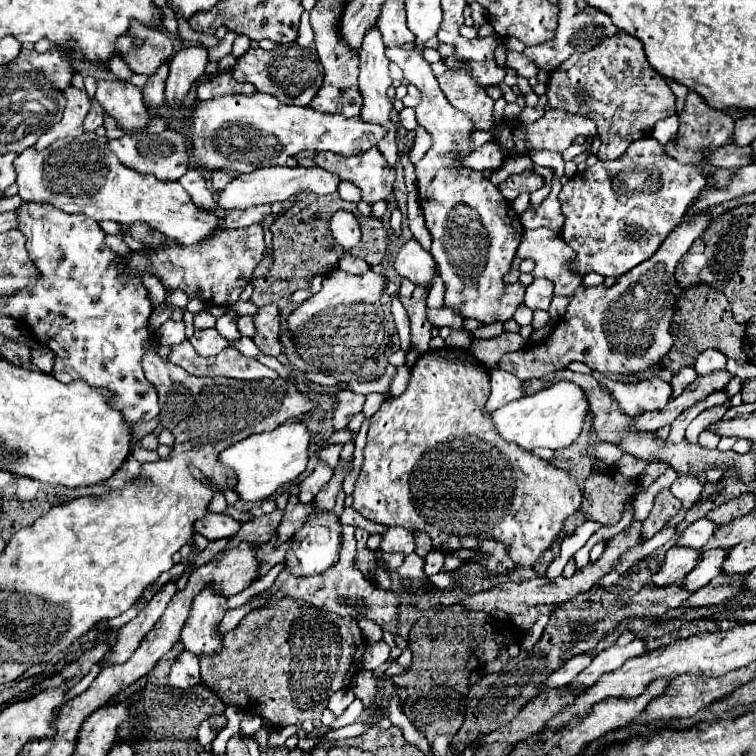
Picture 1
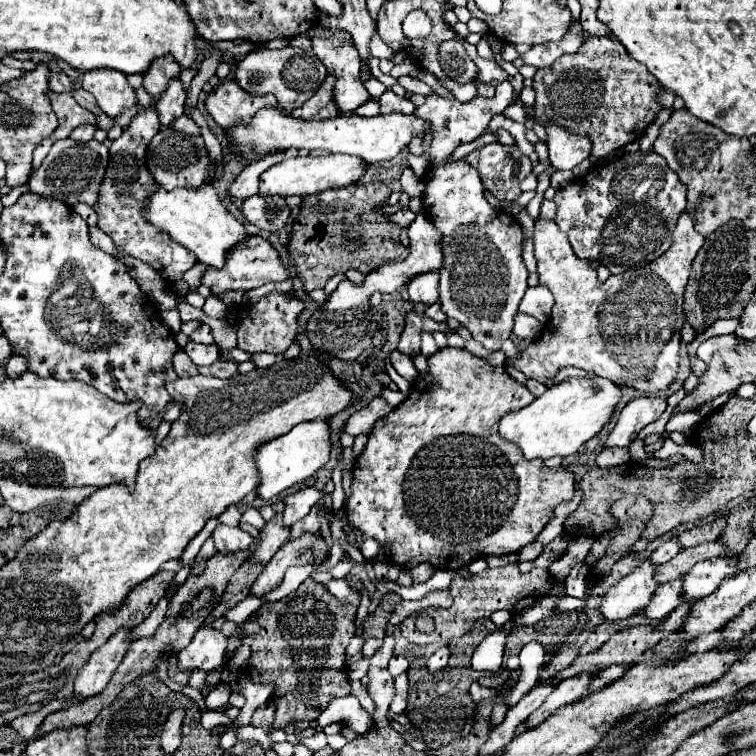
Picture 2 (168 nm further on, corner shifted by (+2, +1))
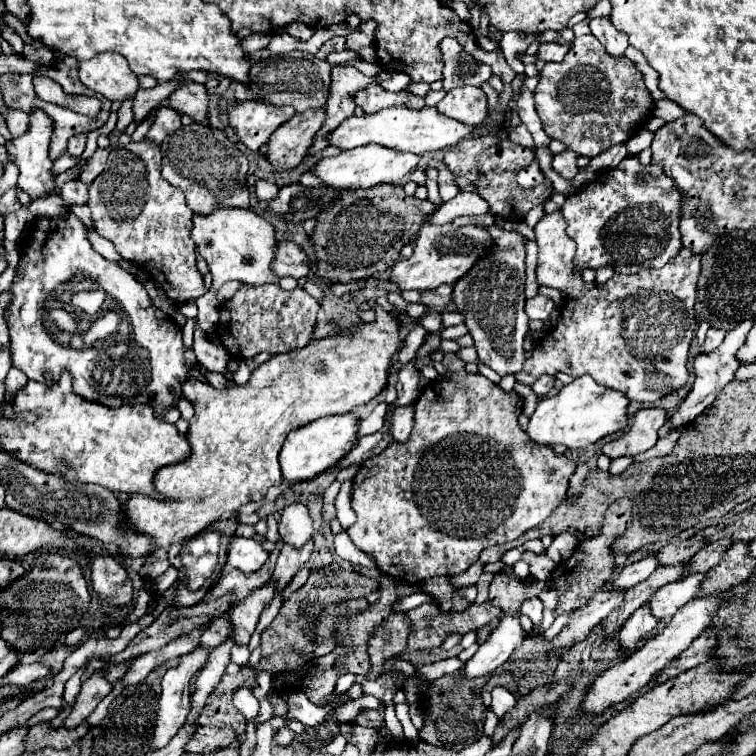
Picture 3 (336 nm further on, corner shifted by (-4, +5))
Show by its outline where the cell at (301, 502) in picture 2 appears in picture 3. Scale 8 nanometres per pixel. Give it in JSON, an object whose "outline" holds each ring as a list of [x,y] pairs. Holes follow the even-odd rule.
{"outline":[[[292,503],[282,509],[282,519],[278,523],[280,537],[284,543],[290,543],[294,547],[302,547],[314,533],[310,511],[306,503]]]}

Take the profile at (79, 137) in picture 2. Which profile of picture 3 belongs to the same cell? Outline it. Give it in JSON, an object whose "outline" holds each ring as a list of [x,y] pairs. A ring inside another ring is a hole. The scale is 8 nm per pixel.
{"outline":[[[78,133],[78,135],[74,135],[74,137],[68,141],[68,153],[74,155],[74,157],[80,157],[82,151],[84,151],[84,147],[86,147],[86,137],[88,137],[88,133]]]}

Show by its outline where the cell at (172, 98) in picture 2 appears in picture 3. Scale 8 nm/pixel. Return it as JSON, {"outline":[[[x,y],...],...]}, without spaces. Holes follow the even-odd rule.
{"outline":[[[160,107],[158,113],[160,115],[156,115],[156,119],[154,119],[154,123],[152,123],[146,139],[150,139],[150,141],[154,141],[154,143],[160,145],[166,135],[170,135],[172,131],[176,131],[176,129],[182,127],[182,121],[180,121],[182,113],[178,113],[172,107]]]}

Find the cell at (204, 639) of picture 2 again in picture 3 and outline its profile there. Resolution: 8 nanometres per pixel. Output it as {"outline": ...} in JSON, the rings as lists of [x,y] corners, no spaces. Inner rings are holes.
{"outline":[[[200,645],[200,649],[194,649],[194,653],[180,657],[180,663],[166,671],[162,679],[162,695],[154,727],[152,749],[168,745],[168,741],[184,725],[186,715],[190,711],[190,683],[194,675],[200,673],[206,661],[208,661],[208,649]]]}

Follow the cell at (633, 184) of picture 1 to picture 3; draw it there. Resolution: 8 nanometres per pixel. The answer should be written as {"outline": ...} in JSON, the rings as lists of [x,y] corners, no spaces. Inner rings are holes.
{"outline":[[[626,157],[620,161],[616,169],[606,169],[596,175],[594,181],[590,181],[584,189],[572,193],[566,197],[564,207],[560,209],[566,223],[568,223],[568,235],[576,241],[578,251],[574,257],[574,263],[578,269],[598,269],[604,265],[610,265],[616,273],[632,275],[642,269],[658,269],[664,267],[666,261],[678,253],[682,241],[680,241],[680,203],[682,195],[678,189],[674,189],[674,181],[666,177],[662,165],[650,163],[642,165],[638,157]]]}

